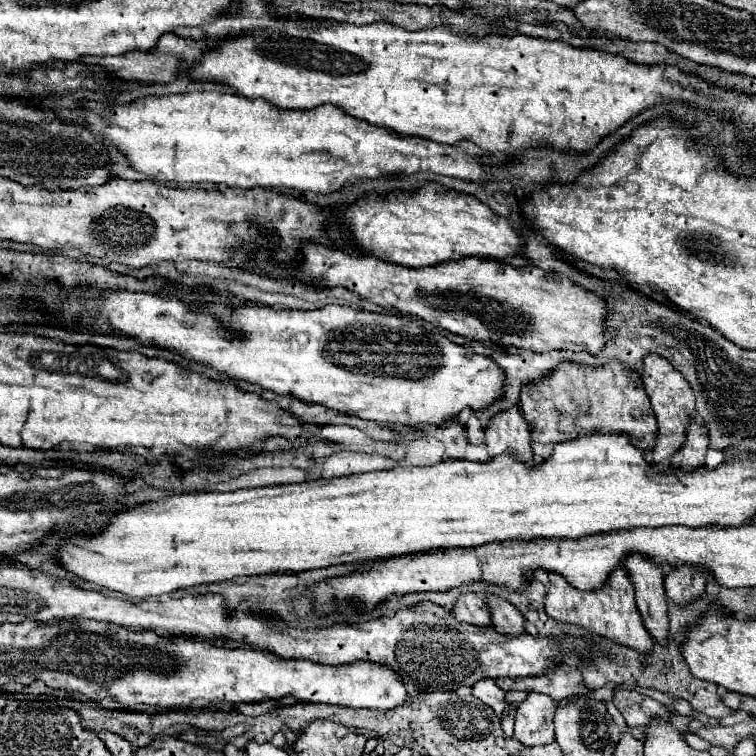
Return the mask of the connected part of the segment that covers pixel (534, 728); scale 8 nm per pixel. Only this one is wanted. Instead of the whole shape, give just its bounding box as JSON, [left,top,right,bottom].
[515,693,555,747]

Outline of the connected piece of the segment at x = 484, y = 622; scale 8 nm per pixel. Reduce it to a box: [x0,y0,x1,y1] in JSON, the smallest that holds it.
[453,593,491,627]

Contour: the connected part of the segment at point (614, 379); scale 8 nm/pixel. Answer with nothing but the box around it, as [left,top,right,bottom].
[521,361,657,459]

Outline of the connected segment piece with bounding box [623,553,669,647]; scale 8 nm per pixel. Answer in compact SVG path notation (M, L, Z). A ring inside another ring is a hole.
M633 553L623 563L629 569L631 583L635 587L635 601L641 613L645 629L659 645L667 645L669 617L667 617L667 597L663 589L663 567L649 561L645 555Z

